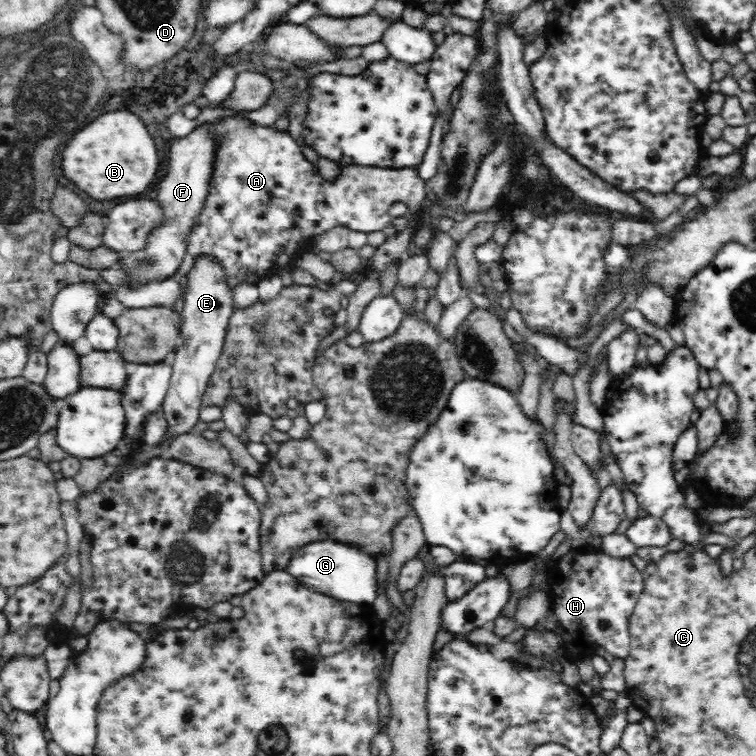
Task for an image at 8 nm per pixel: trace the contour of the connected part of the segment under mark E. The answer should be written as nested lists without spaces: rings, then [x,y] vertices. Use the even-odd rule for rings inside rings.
[[[208,255],[198,257],[187,272],[187,278],[187,289],[183,296],[184,307],[181,311],[182,343],[174,352],[171,382],[161,406],[166,419],[166,432],[162,440],[153,447],[160,446],[165,441],[171,443],[180,435],[190,433],[198,424],[202,397],[214,372],[216,361],[222,354],[229,318],[235,309],[232,291],[224,281],[222,265],[216,259]]]

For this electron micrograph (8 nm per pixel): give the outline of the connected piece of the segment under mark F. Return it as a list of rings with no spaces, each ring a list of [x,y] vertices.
[[[198,126],[189,136],[184,136],[182,139],[174,139],[171,142],[169,158],[168,158],[168,172],[158,190],[157,201],[159,202],[160,211],[163,213],[162,220],[156,225],[152,234],[148,236],[147,243],[144,245],[142,251],[131,251],[130,256],[124,256],[120,262],[120,268],[124,268],[123,272],[130,274],[132,278],[132,286],[134,284],[143,284],[146,280],[154,280],[158,276],[171,276],[180,268],[180,264],[184,262],[186,256],[186,240],[188,234],[191,234],[191,229],[194,227],[194,222],[198,220],[201,213],[202,204],[205,204],[207,193],[210,190],[211,174],[212,174],[212,160],[215,158],[216,145],[212,141],[212,136],[207,133],[207,130]]]

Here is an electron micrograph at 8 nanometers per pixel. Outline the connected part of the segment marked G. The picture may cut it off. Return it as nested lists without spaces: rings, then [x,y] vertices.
[[[318,541],[296,549],[285,571],[299,584],[341,602],[373,605],[377,596],[377,564],[370,553],[338,541]]]

